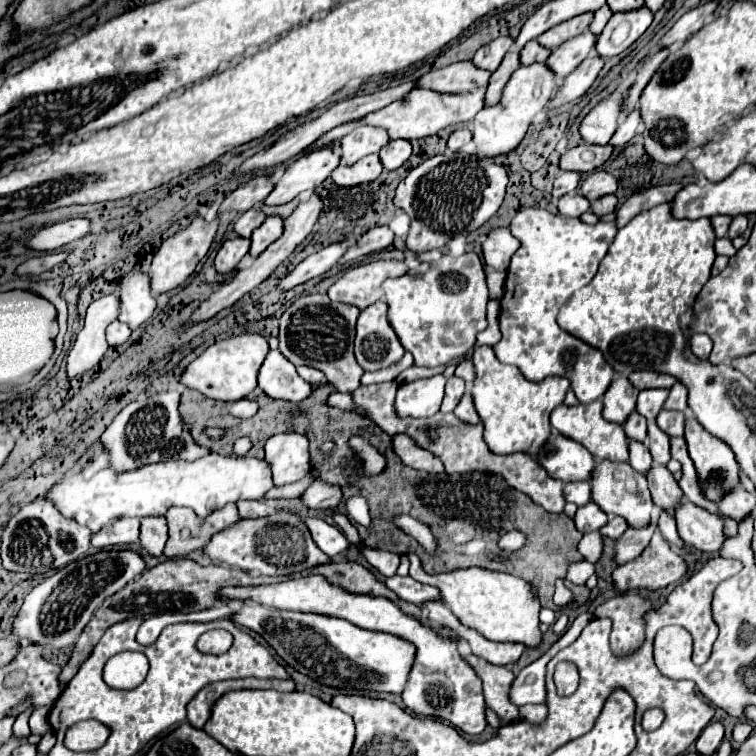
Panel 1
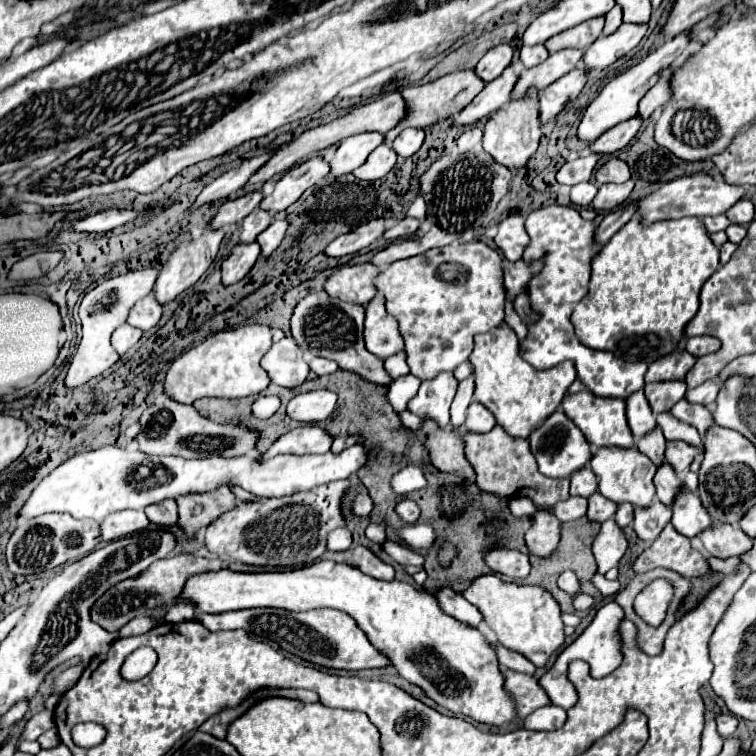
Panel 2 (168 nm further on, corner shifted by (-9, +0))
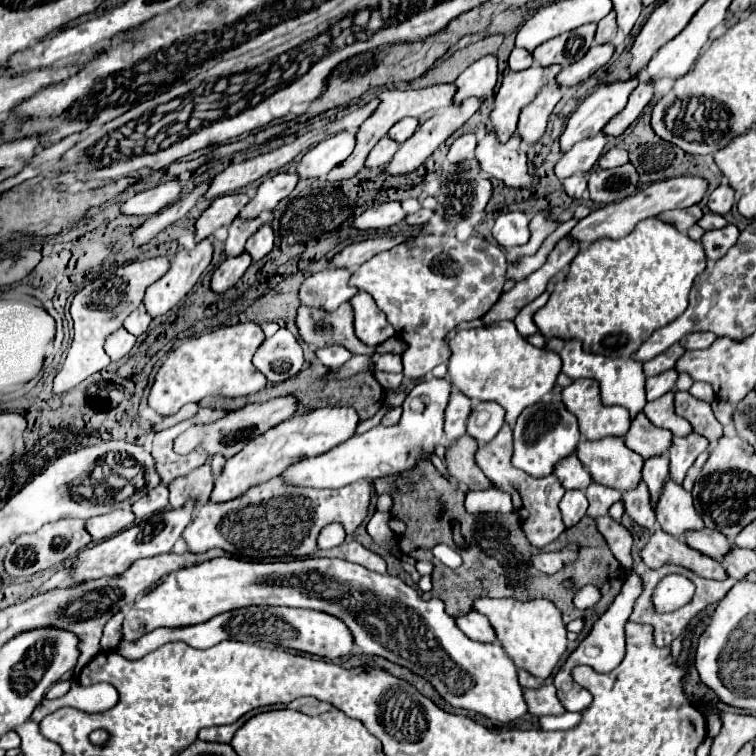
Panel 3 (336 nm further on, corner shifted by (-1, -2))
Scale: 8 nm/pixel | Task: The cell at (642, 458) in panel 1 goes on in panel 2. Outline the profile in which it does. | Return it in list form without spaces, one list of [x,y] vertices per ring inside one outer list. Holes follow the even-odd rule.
[[[669,463],[659,465],[659,469],[655,471],[655,477],[653,477],[653,483],[657,487],[659,501],[665,503],[665,505],[671,505],[677,489],[681,487],[681,481],[675,477],[675,471],[671,469]]]

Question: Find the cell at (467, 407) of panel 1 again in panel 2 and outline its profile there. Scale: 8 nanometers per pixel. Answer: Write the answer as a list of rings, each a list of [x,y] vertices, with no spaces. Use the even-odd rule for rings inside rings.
[[[473,401],[467,409],[467,419],[465,419],[465,429],[473,433],[487,433],[495,427],[495,417],[491,415],[489,409],[485,409],[479,401]]]

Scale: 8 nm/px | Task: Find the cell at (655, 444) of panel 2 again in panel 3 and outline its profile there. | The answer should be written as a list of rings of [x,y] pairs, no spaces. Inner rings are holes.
[[[659,455],[645,461],[643,481],[647,483],[647,489],[651,491],[653,509],[655,509],[655,501],[659,501],[659,495],[663,491],[663,483],[667,481],[667,473],[669,473],[669,455]]]

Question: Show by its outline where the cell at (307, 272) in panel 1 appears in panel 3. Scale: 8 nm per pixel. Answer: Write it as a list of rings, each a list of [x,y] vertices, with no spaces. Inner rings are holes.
[[[389,201],[383,205],[375,205],[367,209],[363,215],[355,219],[357,229],[379,229],[379,227],[389,227],[395,223],[401,223],[405,219],[405,211],[399,201]]]

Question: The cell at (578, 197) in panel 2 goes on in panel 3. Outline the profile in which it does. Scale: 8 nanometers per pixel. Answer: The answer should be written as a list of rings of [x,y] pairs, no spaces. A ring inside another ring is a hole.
[[[571,175],[563,181],[563,185],[565,185],[565,191],[569,197],[581,199],[587,189],[587,179],[585,179],[585,175]]]

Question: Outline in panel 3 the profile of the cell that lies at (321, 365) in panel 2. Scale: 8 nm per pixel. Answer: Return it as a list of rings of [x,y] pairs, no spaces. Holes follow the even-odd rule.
[[[331,345],[331,347],[323,347],[317,349],[317,357],[325,367],[341,367],[343,363],[347,363],[353,355],[351,351],[347,351],[345,347],[339,345]]]

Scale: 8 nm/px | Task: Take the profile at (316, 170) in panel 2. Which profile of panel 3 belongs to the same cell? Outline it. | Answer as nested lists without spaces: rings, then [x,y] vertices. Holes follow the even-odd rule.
[[[287,171],[287,173],[277,173],[273,177],[267,177],[259,189],[257,195],[241,209],[239,217],[241,219],[253,219],[263,211],[273,211],[275,205],[285,199],[297,185],[297,173]]]

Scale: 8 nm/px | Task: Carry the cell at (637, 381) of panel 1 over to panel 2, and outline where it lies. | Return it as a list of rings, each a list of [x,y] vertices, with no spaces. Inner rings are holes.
[[[681,345],[679,351],[665,355],[653,361],[645,373],[645,383],[659,383],[659,381],[683,381],[689,369],[693,367],[695,357],[685,351]]]

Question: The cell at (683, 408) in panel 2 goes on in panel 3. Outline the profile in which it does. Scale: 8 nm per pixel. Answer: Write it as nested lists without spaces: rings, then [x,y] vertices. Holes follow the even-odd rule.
[[[677,391],[675,393],[675,411],[677,411],[677,415],[685,417],[693,425],[695,433],[707,437],[711,447],[715,447],[715,443],[723,435],[723,427],[717,421],[715,413],[711,413],[711,405],[707,401],[695,399],[689,391]]]

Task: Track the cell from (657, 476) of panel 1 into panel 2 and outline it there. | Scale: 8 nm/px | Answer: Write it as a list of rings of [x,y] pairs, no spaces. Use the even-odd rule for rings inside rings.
[[[685,485],[679,487],[679,493],[675,495],[671,511],[673,511],[671,523],[681,535],[689,539],[693,539],[699,531],[711,525],[711,517],[705,513],[697,493],[689,491]]]

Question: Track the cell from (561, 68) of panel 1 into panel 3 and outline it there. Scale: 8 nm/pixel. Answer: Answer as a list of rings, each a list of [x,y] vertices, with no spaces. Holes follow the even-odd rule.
[[[533,65],[525,71],[507,73],[503,77],[501,87],[495,95],[495,109],[489,115],[493,131],[501,143],[511,139],[511,135],[517,129],[517,119],[521,109],[537,97],[541,87],[555,81],[559,69],[561,69],[559,65],[549,65],[549,67]]]

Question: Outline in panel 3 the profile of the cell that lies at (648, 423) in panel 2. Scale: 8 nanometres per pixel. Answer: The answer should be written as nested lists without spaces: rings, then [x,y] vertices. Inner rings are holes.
[[[643,413],[633,419],[629,433],[625,435],[627,447],[637,451],[643,459],[651,459],[669,451],[673,441],[671,431],[655,427]]]

